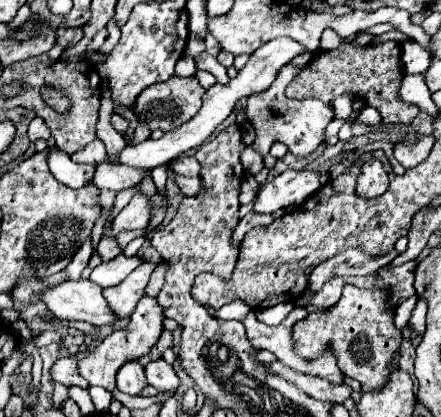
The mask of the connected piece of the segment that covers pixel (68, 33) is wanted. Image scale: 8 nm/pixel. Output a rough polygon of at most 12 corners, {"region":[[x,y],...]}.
{"region":[[74,28],[58,30],[58,44],[64,50],[72,48],[84,36],[83,30],[75,38]]}

